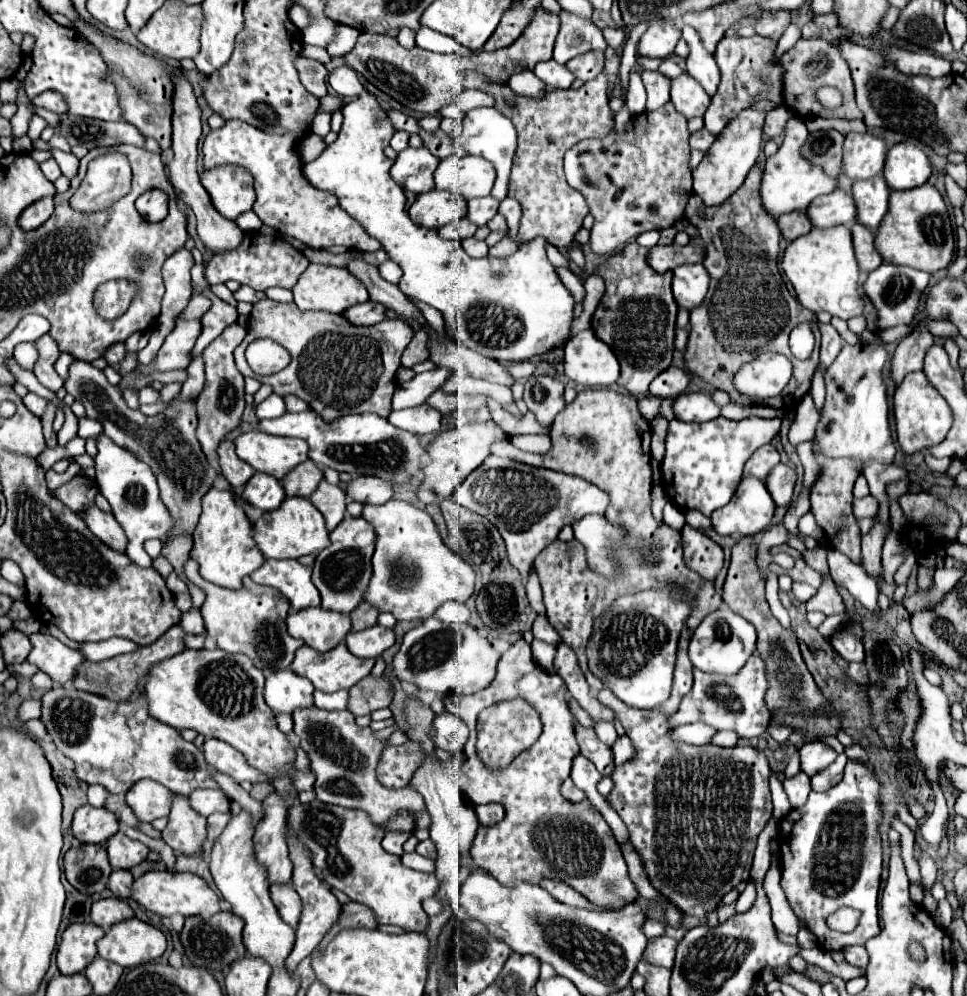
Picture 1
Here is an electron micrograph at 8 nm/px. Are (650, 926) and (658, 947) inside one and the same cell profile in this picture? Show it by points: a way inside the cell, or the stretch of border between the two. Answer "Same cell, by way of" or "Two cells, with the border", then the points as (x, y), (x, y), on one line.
Two cells, with the border (648, 939), (658, 938), (665, 935)

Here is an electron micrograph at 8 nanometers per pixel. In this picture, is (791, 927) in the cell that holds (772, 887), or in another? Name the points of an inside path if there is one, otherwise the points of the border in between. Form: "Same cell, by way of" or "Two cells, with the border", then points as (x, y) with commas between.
Same cell, by way of (782, 907)

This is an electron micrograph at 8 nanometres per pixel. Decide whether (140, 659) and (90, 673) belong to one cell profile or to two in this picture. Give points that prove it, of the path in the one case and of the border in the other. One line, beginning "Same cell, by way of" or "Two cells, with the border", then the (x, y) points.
Same cell, by way of (103, 679)

